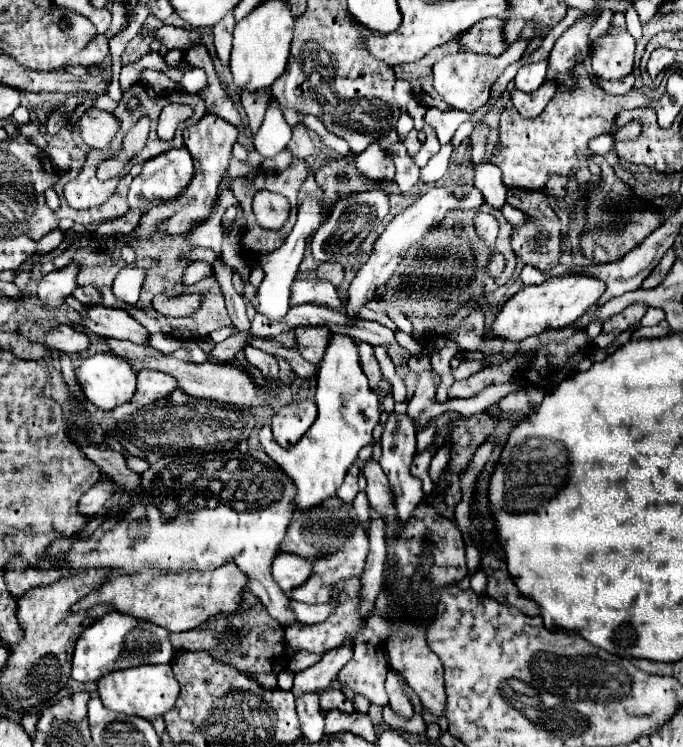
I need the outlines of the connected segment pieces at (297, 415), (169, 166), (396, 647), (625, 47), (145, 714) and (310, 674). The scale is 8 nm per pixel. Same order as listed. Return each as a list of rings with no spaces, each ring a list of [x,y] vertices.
[[[301,400],[291,402],[289,406],[283,406],[271,422],[271,430],[279,446],[291,448],[315,422],[317,418],[317,404],[313,400]]]
[[[187,148],[169,150],[169,160],[159,158],[159,160],[155,160],[155,164],[143,164],[141,174],[137,178],[133,178],[133,182],[131,182],[129,206],[137,208],[137,210],[145,210],[149,206],[161,206],[161,204],[173,202],[191,184],[193,174],[195,174],[195,166],[193,166],[193,158],[187,152]]]
[[[395,622],[391,628],[391,636],[387,640],[387,654],[389,654],[389,666],[403,672],[403,676],[407,676],[407,684],[419,696],[423,708],[435,716],[445,716],[447,694],[445,694],[445,686],[443,686],[443,666],[441,666],[439,658],[427,648],[425,630]]]
[[[629,32],[605,34],[593,40],[593,74],[601,80],[621,80],[633,72],[635,38]]]
[[[169,664],[127,668],[127,672],[111,672],[111,676],[107,676],[107,680],[99,680],[97,686],[105,708],[111,708],[115,712],[125,712],[129,716],[139,716],[145,720],[155,720],[157,716],[165,716],[171,708],[175,708],[179,696],[179,682]]]
[[[339,648],[339,652],[325,654],[321,662],[317,662],[315,666],[295,674],[295,684],[291,692],[295,696],[303,696],[307,692],[327,690],[335,678],[335,672],[339,672],[339,668],[343,668],[343,664],[347,664],[349,658],[351,658],[351,648]]]

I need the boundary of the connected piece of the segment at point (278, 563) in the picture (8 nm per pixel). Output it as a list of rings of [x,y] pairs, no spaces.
[[[281,552],[271,564],[271,574],[273,580],[279,584],[279,588],[289,592],[307,580],[307,576],[311,574],[311,564],[301,556]]]

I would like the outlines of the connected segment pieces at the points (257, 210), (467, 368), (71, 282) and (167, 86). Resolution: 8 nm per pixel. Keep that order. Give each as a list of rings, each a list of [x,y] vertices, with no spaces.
[[[262,190],[253,198],[253,214],[259,226],[269,230],[281,230],[289,216],[289,202],[279,194]]]
[[[461,360],[461,364],[457,368],[453,368],[453,376],[455,380],[463,380],[463,378],[469,378],[473,372],[479,372],[481,368],[485,366],[485,362],[481,360]]]
[[[67,266],[63,270],[53,270],[53,272],[45,274],[41,278],[39,286],[37,286],[37,298],[45,306],[59,306],[59,304],[63,304],[63,300],[75,288],[75,276],[77,276],[77,268],[75,266]]]
[[[143,70],[141,72],[141,82],[155,90],[155,94],[163,94],[163,92],[173,92],[175,90],[175,82],[169,80],[169,76],[163,76],[161,72],[149,72],[149,70]]]

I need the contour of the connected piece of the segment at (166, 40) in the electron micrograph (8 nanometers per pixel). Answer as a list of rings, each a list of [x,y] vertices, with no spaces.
[[[161,26],[155,38],[167,48],[183,48],[183,50],[189,50],[201,42],[201,34],[197,30],[187,30],[177,26]]]

